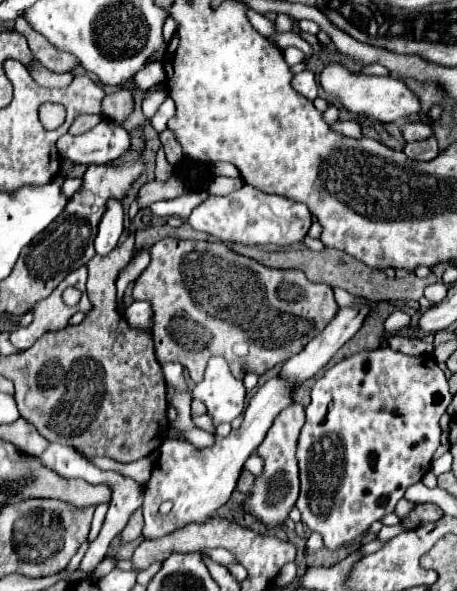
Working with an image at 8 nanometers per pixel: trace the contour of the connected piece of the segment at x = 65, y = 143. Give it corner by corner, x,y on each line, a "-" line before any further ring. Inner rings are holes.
102,121
98,127
80,137
72,137
70,133
66,133
56,141
56,147
64,159
84,165
118,159
128,151
128,145
128,131
110,121

